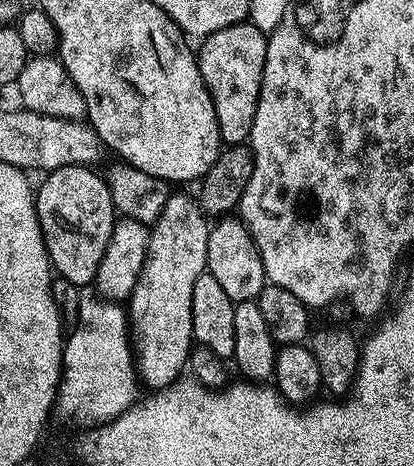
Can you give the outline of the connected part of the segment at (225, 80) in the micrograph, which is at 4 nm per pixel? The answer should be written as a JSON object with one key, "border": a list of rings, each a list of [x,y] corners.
{"border":[[[243,22],[216,30],[216,34],[201,41],[202,49],[197,49],[198,69],[216,106],[216,122],[220,126],[223,145],[246,144],[252,134],[264,74],[267,39],[267,33],[261,32],[251,22]]]}

